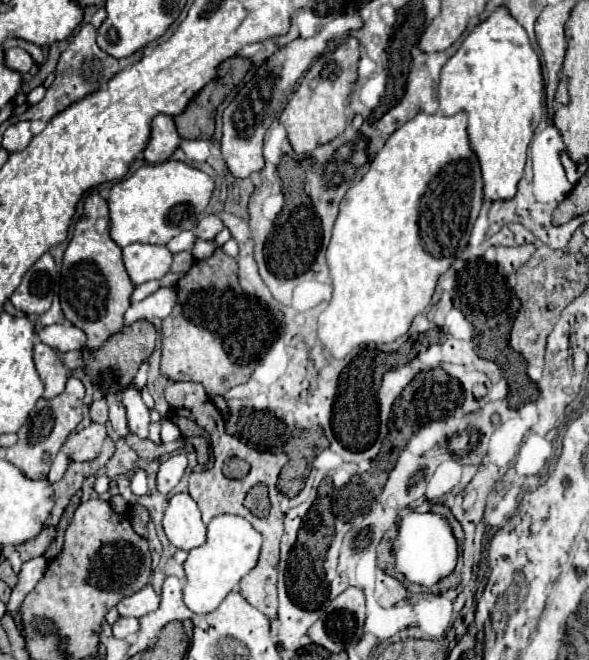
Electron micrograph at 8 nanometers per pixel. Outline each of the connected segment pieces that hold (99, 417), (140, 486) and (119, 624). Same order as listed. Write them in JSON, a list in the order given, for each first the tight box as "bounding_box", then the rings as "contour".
[{"bounding_box":[90,398,108,422],"contour":[[[104,398],[90,404],[90,418],[92,422],[108,422],[108,404]]]},{"bounding_box":[132,468,148,496],"contour":[[[140,468],[136,474],[134,474],[134,482],[132,482],[132,492],[134,494],[138,494],[138,496],[142,496],[142,494],[146,494],[148,490],[144,490],[146,488],[146,472],[144,472],[144,468]]]},{"bounding_box":[112,616,138,638],"contour":[[[120,616],[120,618],[114,622],[112,632],[114,632],[116,638],[132,638],[132,636],[138,632],[138,620],[136,620],[136,618]]]}]

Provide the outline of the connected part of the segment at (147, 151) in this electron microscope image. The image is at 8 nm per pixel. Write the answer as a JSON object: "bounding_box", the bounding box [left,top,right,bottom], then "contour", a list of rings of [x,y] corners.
{"bounding_box":[144,114,182,164],"contour":[[[158,114],[152,120],[152,132],[150,132],[148,146],[144,148],[144,158],[152,164],[164,162],[172,156],[172,152],[180,146],[180,142],[182,142],[182,138],[176,132],[172,116]]]}

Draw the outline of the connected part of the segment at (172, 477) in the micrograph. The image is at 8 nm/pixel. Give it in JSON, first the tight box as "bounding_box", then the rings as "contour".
{"bounding_box":[156,454,188,494],"contour":[[[176,454],[176,456],[168,458],[166,462],[160,462],[160,470],[158,470],[158,476],[156,476],[158,490],[162,494],[168,494],[184,476],[186,466],[188,466],[186,454]]]}

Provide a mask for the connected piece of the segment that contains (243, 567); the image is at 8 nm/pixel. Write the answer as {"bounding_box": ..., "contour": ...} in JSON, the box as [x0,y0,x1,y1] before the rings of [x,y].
{"bounding_box":[184,514,262,614],"contour":[[[222,514],[208,522],[206,544],[188,552],[184,562],[186,586],[184,586],[184,604],[196,614],[208,614],[218,608],[222,598],[234,590],[244,574],[248,574],[260,554],[262,536],[252,528],[252,524],[240,516]]]}

